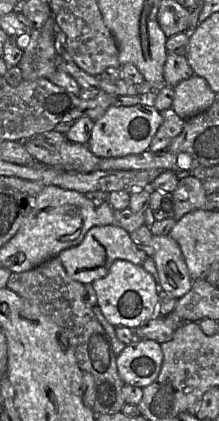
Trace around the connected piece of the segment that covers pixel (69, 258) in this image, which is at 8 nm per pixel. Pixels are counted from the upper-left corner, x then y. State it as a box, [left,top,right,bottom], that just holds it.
[56,224,148,284]

